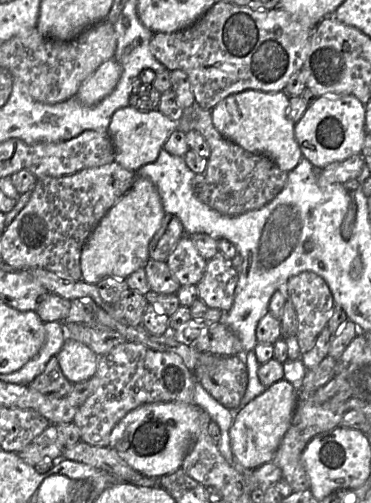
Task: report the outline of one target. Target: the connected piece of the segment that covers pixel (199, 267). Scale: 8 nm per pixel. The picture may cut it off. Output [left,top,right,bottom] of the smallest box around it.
[166,234,207,285]

